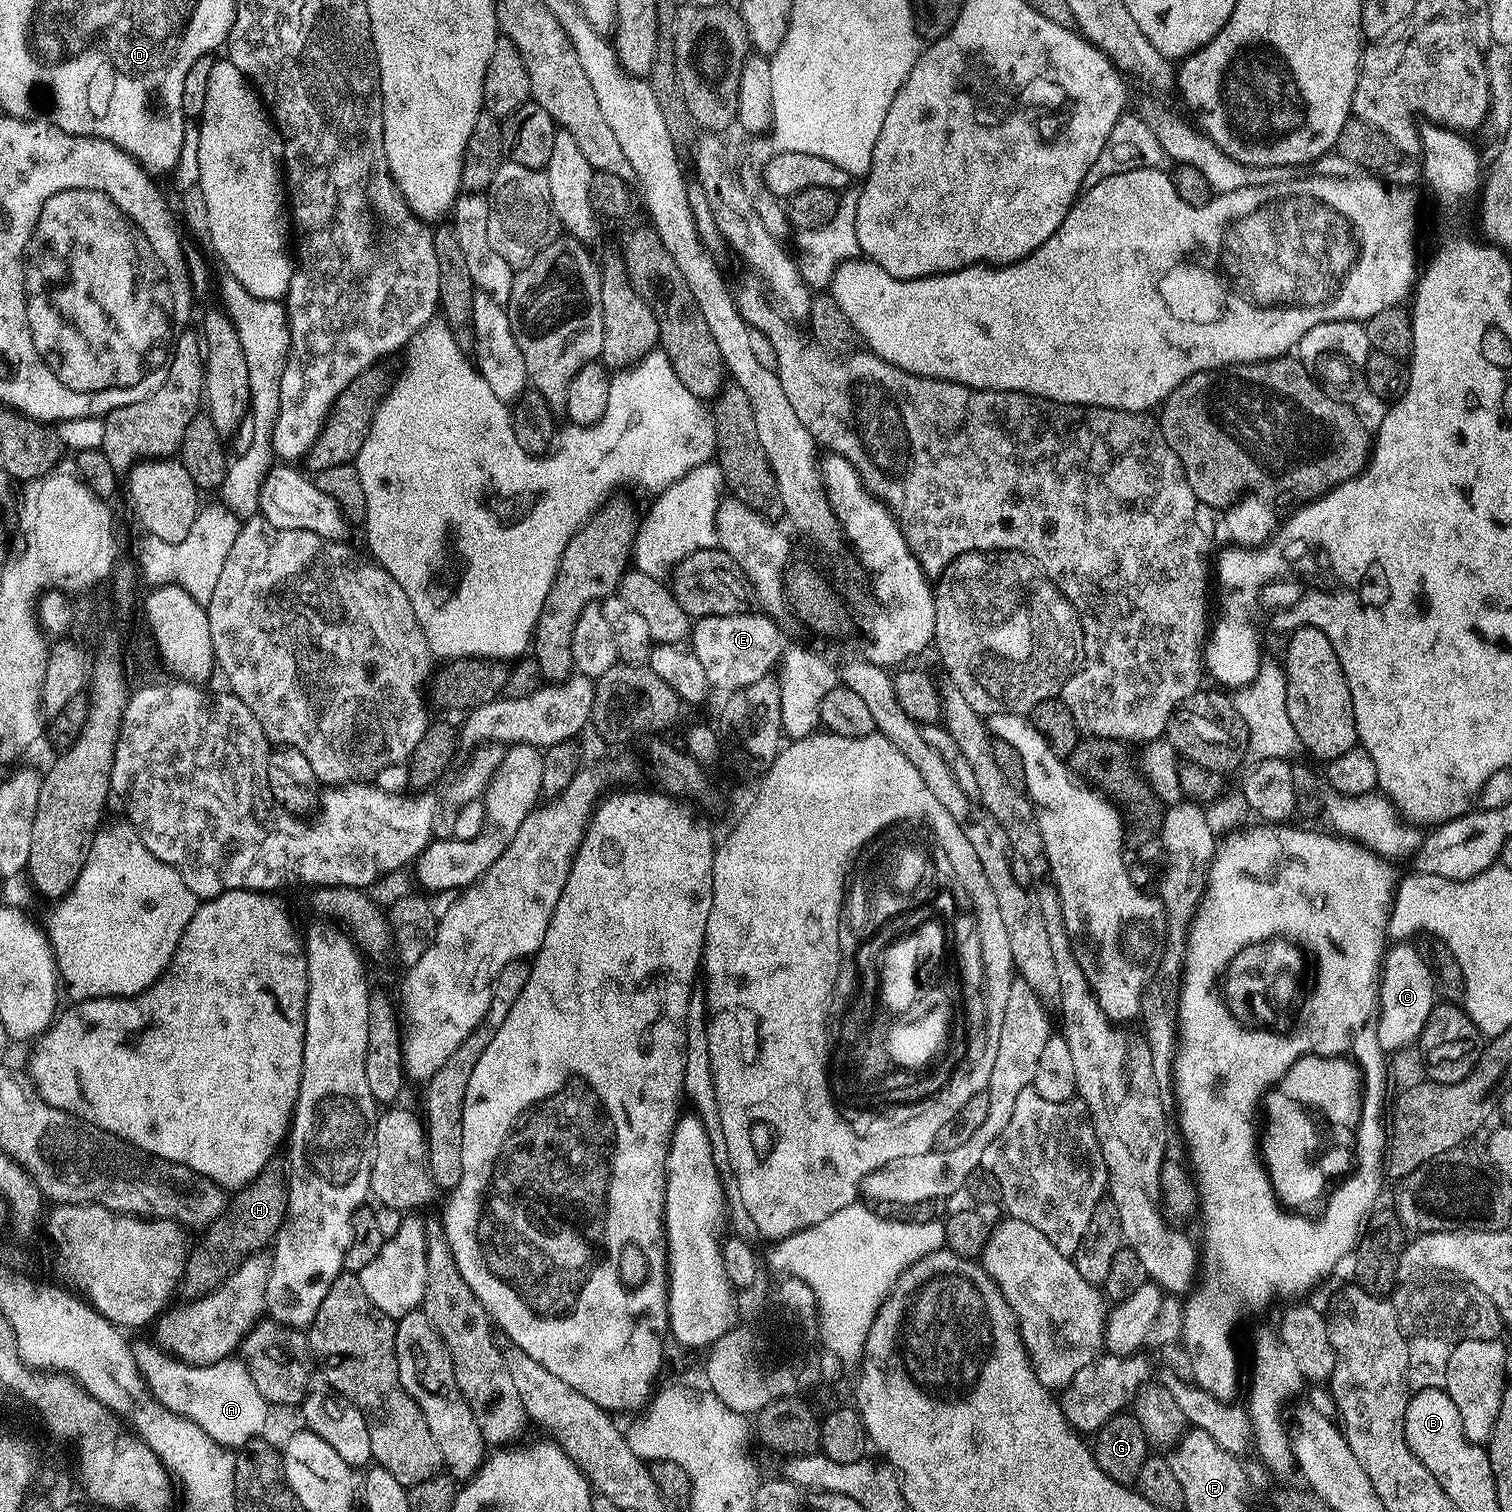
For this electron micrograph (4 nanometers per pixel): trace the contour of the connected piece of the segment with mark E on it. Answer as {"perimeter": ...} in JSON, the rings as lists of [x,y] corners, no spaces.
{"perimeter":[[[749,610],[735,616],[702,616],[691,625],[690,647],[698,662],[702,662],[702,670],[706,670],[709,689],[717,688],[723,694],[737,692],[769,675],[779,665],[786,647],[779,626],[771,615],[753,614]]]}

